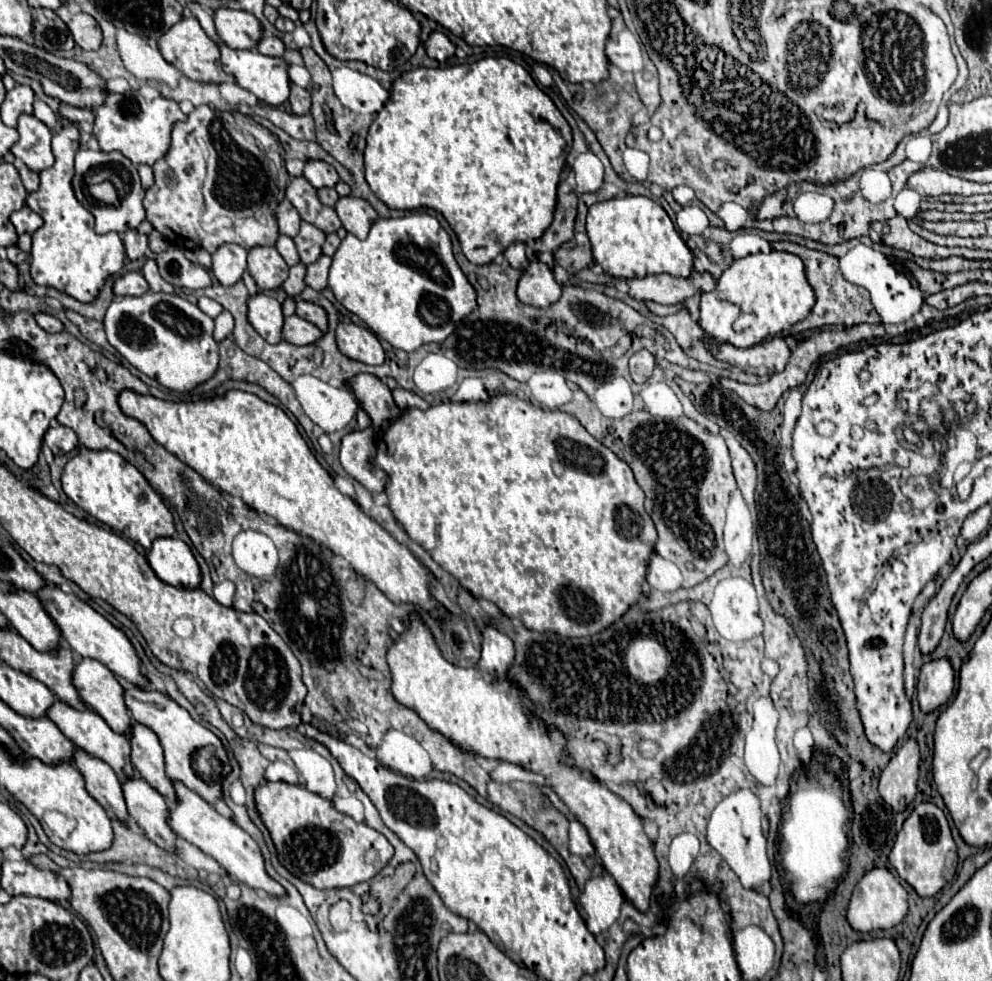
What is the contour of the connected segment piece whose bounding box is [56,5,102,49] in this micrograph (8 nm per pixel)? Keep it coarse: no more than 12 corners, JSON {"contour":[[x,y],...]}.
{"contour":[[68,7],[56,11],[82,49],[102,45],[96,19]]}

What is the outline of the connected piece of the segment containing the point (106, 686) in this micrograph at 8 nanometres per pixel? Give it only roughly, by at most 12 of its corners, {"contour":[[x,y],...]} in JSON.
{"contour":[[96,659],[72,671],[80,699],[116,733],[132,719],[124,687]]}

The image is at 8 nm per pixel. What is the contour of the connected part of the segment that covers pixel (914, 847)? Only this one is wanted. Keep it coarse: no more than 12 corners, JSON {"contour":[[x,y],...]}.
{"contour":[[916,805],[888,855],[920,897],[954,877],[942,809]]}

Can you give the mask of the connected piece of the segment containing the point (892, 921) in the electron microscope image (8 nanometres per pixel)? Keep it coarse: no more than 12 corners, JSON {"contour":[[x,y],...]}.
{"contour":[[884,869],[868,871],[848,905],[862,933],[898,925],[906,889]]}

